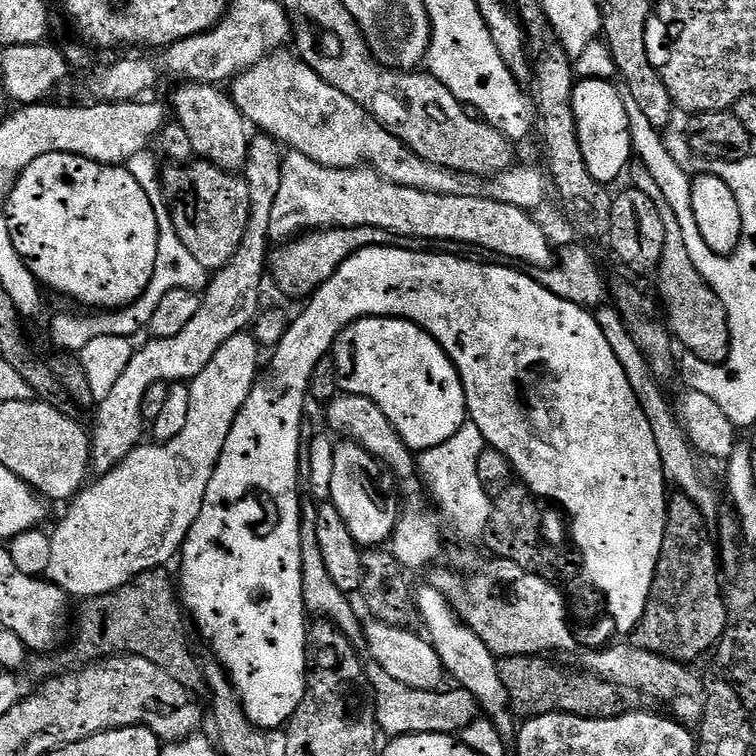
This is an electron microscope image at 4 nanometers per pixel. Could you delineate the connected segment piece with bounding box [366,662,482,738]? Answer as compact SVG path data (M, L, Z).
M375 662L369 663L366 671L376 702L376 727L383 735L385 732L388 738L418 734L456 736L481 715L480 703L465 688L452 686L449 692L411 688L406 686L406 682L398 682Z

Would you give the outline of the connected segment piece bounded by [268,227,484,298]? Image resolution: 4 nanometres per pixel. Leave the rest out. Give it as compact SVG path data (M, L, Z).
M340 227L311 229L302 235L283 243L269 255L269 273L277 288L288 296L306 298L325 284L337 272L338 266L356 252L371 247L398 247L412 252L440 252L464 259L478 258L483 249L472 243L454 242L452 239L418 239L416 236L399 236L381 227Z

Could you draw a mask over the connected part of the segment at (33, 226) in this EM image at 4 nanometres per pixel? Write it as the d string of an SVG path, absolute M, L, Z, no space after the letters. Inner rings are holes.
M51 152L42 154L42 158L34 158L26 170L16 179L16 185L6 197L8 209L6 215L10 226L10 238L14 242L14 250L24 259L24 264L36 275L45 289L53 288L80 304L89 304L92 310L119 310L127 308L142 295L150 286L150 278L154 274L154 262L158 258L158 218L154 218L154 206L150 206L150 198L146 198L146 190L134 182L134 174L128 172L127 167L115 164L99 164L90 158L75 156L69 152Z

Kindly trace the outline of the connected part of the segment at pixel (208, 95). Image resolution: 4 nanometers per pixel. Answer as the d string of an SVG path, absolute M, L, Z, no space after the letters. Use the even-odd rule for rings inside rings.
M184 82L177 88L180 89L172 96L172 104L176 107L174 120L189 134L195 155L222 170L239 173L248 161L250 132L247 132L249 129L244 115L238 110L231 95L215 84Z

